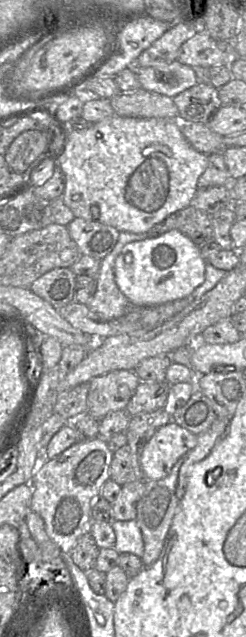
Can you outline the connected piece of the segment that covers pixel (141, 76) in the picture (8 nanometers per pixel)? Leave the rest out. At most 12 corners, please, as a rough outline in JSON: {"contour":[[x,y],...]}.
{"contour":[[178,60],[136,68],[142,89],[171,98],[197,84]]}

